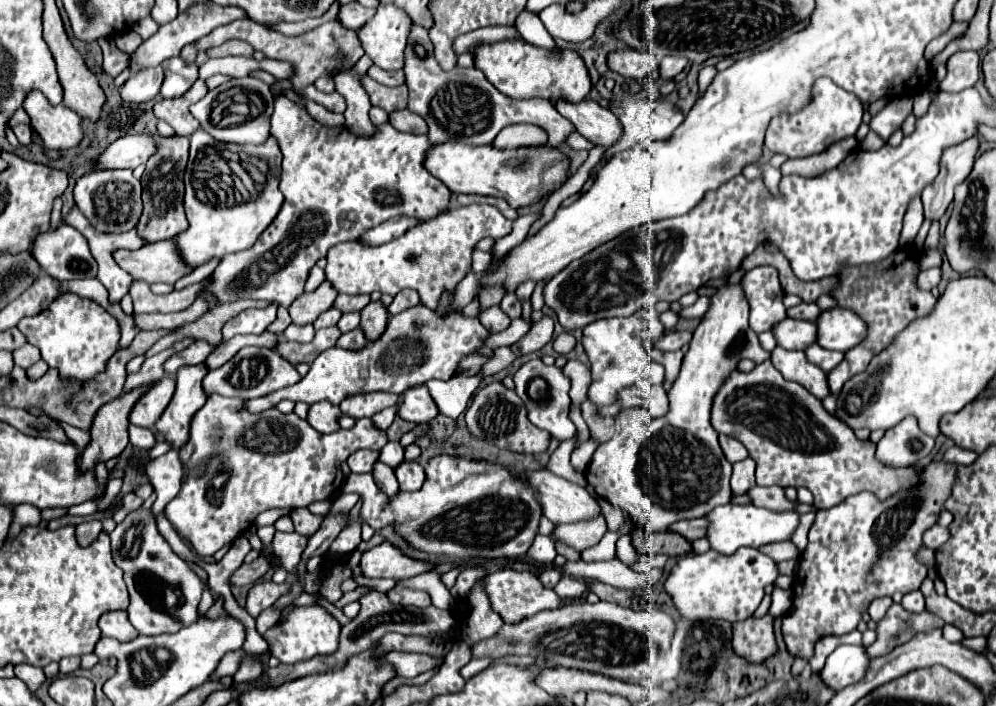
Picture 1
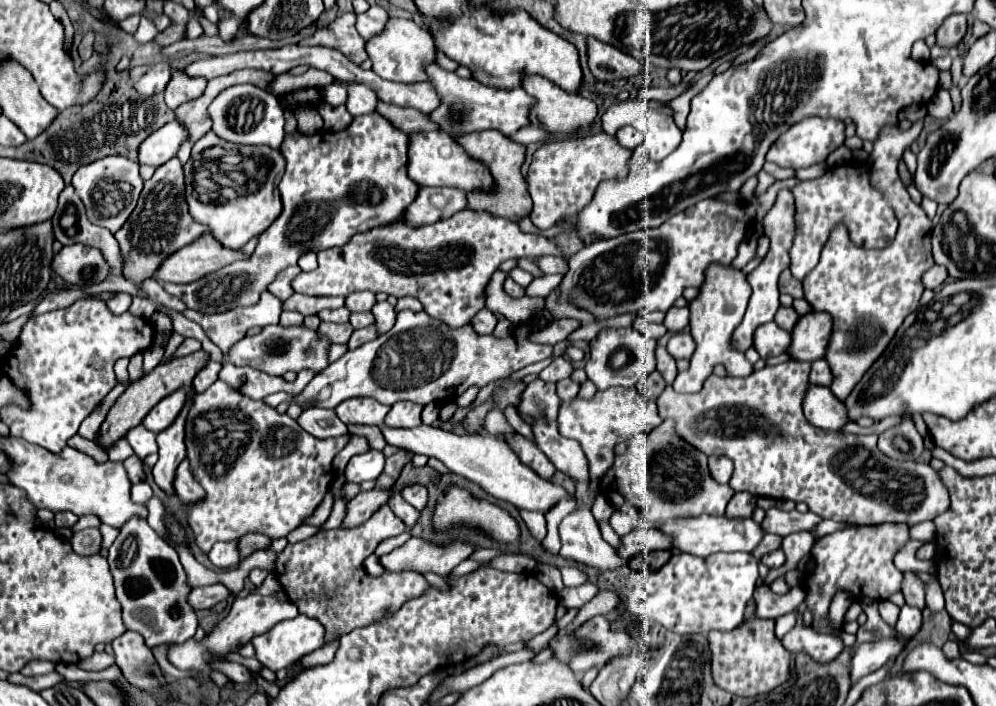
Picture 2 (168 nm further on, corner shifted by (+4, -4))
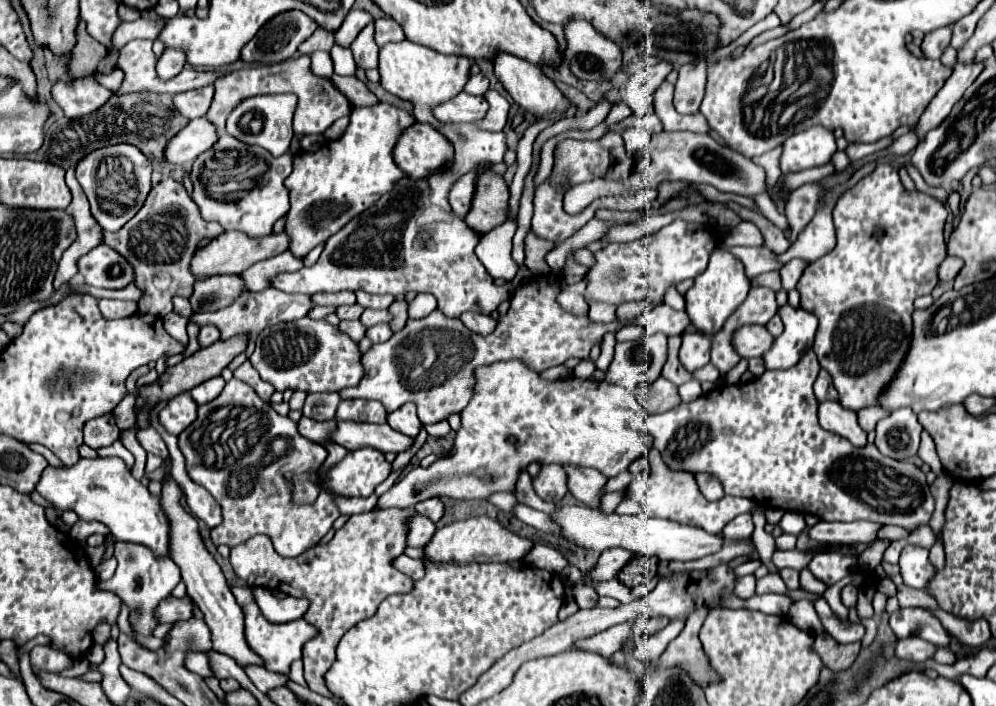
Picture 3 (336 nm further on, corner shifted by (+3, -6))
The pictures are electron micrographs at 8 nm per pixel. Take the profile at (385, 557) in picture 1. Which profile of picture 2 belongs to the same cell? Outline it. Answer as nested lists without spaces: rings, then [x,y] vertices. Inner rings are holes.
[[[411,537],[405,545],[379,557],[379,563],[387,571],[415,571],[415,573],[437,573],[445,577],[455,565],[465,561],[473,553],[471,545],[453,543],[437,547],[423,539]]]

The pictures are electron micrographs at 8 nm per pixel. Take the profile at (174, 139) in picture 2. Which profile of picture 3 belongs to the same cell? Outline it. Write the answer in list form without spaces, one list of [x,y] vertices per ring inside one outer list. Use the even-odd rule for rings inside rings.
[[[192,119],[166,147],[170,163],[192,163],[200,153],[208,151],[218,141],[216,127],[206,119]]]

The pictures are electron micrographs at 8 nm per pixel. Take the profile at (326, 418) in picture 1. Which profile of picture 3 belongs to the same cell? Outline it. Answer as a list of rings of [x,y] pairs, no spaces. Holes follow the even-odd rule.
[[[302,417],[298,421],[298,433],[314,443],[324,443],[328,441],[326,437],[330,435],[330,431],[336,427],[336,421],[326,421],[326,423],[320,423],[320,421],[314,421],[310,417]]]

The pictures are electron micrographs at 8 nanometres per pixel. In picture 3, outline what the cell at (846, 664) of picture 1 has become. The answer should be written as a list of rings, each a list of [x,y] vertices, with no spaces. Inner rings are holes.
[[[908,637],[908,639],[896,641],[896,657],[914,661],[914,663],[922,663],[922,661],[930,659],[936,653],[936,649],[938,649],[936,645],[920,639],[920,637]]]

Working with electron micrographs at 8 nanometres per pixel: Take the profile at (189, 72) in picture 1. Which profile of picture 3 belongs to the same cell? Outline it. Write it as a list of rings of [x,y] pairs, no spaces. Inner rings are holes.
[[[206,85],[202,89],[192,89],[192,91],[174,95],[174,105],[178,113],[182,113],[184,117],[196,119],[206,115],[206,111],[210,109],[212,97],[214,97],[214,85]]]

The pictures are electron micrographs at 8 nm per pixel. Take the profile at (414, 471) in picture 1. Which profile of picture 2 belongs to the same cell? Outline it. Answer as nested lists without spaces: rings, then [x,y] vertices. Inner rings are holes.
[[[419,483],[407,485],[401,489],[401,495],[415,509],[423,509],[427,505],[427,487],[425,485],[419,485]]]

